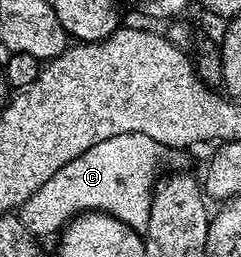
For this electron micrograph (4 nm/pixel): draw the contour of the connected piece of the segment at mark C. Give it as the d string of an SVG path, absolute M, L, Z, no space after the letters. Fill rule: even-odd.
M118 134L90 146L86 154L78 154L74 162L66 162L52 178L33 193L25 204L21 204L18 215L22 226L37 238L55 237L73 216L82 212L107 212L118 218L135 232L143 233L150 222L152 193L157 187L156 171L160 163L173 164L180 170L184 160L179 151L166 148L146 138L146 134ZM118 164L118 170L116 170Z

